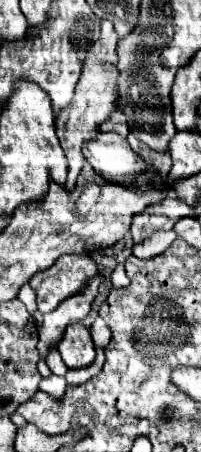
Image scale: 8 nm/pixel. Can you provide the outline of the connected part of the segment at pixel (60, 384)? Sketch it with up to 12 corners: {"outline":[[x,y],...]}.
{"outline":[[60,376],[42,378],[40,390],[60,396],[66,390],[66,380]]}

